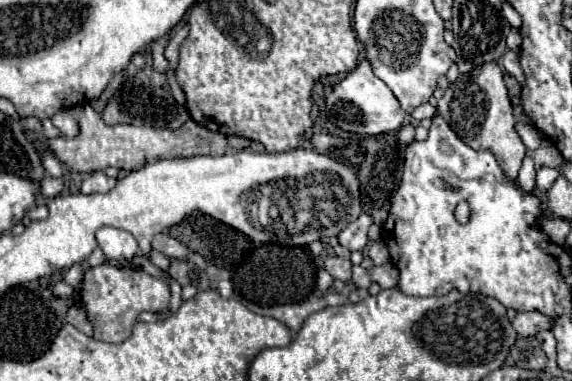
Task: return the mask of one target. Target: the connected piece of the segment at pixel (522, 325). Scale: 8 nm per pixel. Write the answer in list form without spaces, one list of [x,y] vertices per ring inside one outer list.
[[[529,311],[529,313],[519,313],[511,323],[521,337],[533,337],[541,331],[551,329],[553,327],[553,317],[543,315],[539,311]]]

